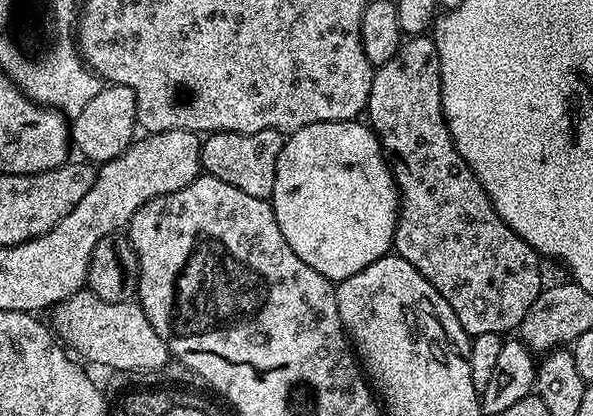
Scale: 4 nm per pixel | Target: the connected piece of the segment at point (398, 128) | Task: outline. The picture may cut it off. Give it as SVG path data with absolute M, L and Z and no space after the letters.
M429 35L403 39L398 53L375 67L365 115L382 144L382 151L389 157L394 182L398 185L400 203L393 251L436 286L444 302L452 306L467 336L513 333L522 323L524 314L528 314L532 302L542 293L543 261L536 249L528 246L528 242L496 214L484 186L480 186L468 162L460 158L442 113L440 58Z

